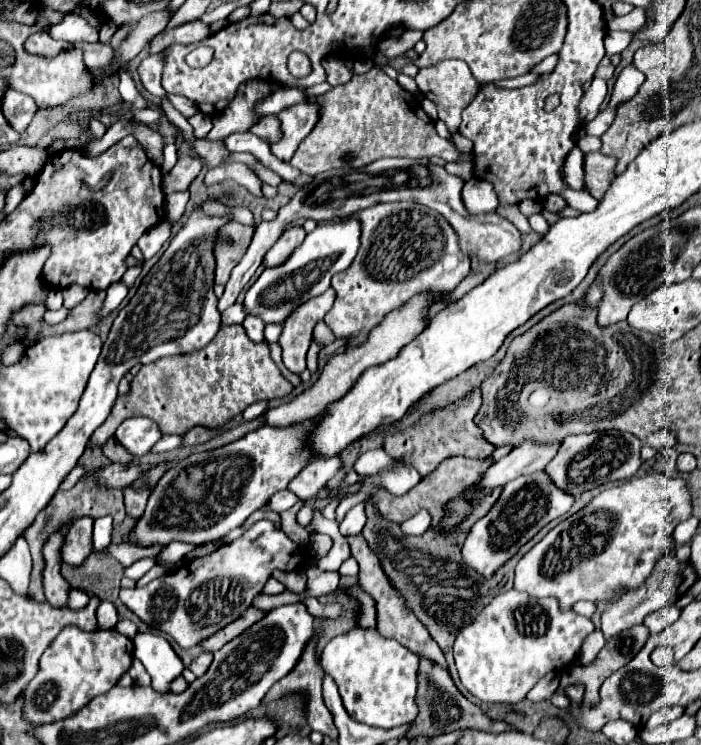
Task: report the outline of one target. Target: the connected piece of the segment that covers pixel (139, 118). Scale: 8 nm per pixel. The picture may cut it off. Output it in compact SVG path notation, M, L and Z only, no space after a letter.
M154 108L136 110L136 112L134 112L134 120L136 120L136 122L144 122L144 124L158 122L162 116L164 116L164 112L162 112L162 110L154 110Z

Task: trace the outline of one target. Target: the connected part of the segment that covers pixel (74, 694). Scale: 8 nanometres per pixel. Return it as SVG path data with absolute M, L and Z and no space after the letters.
M66 626L40 656L40 668L22 694L22 716L28 724L42 726L74 716L94 696L108 692L132 664L134 644L124 634L112 630L84 632Z

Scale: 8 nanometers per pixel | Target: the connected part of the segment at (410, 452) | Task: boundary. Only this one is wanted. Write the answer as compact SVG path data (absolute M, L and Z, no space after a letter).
M472 388L468 392L468 396L464 396L462 400L458 400L446 408L422 414L422 418L414 426L410 426L402 432L384 436L384 450L392 458L408 460L420 472L420 476L428 476L430 472L434 472L436 466L442 460L446 460L448 456L488 458L488 456L492 456L496 446L490 444L482 436L482 430L476 426L474 418L478 414L478 410L480 410L480 388Z

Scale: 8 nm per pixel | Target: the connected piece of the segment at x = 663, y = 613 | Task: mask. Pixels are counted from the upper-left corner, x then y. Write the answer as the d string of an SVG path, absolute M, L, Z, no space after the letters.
M666 606L666 608L660 608L660 610L652 612L652 614L648 614L642 624L650 630L650 634L658 634L658 632L664 630L668 624L672 624L674 618L678 618L678 616L680 616L680 608L676 608L676 606Z

